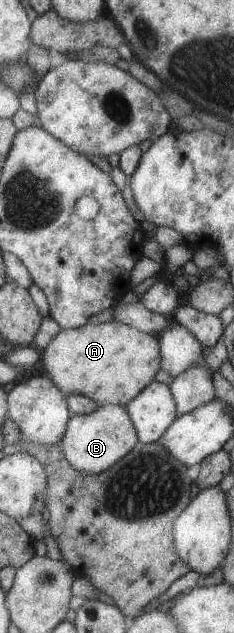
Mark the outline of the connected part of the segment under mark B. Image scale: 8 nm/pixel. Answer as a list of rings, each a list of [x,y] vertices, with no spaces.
[[[100,404],[91,414],[72,414],[69,417],[67,430],[60,445],[65,458],[74,469],[90,475],[99,475],[128,455],[138,443],[139,439],[126,407]]]

